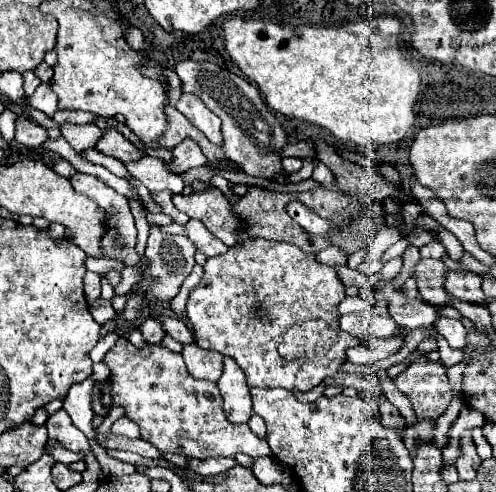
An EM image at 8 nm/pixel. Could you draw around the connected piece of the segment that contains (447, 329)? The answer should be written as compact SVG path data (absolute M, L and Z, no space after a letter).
M440 318L434 328L438 330L438 334L442 334L448 340L448 346L452 350L462 350L468 342L466 342L466 328L462 326L460 320L452 320L452 318Z

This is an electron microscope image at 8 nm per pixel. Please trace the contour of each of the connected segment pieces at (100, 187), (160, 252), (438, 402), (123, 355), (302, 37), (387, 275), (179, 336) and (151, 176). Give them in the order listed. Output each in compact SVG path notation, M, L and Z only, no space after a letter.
M76 172L72 176L72 186L76 192L80 194L88 194L90 198L94 198L100 208L108 210L110 212L110 220L108 220L108 234L104 234L104 242L102 242L102 250L104 250L104 256L108 258L114 258L114 260L120 260L124 262L126 266L136 266L140 262L134 246L136 246L136 226L134 226L134 216L130 212L130 206L128 206L128 200L124 196L120 196L118 192L114 192L110 186L106 186L102 180L98 180L96 176L90 176L90 174L82 174L82 172Z
M150 226L146 258L150 260L148 272L150 272L152 284L150 284L150 288L146 290L144 296L148 300L154 300L154 302L170 302L178 294L184 278L192 272L192 268L196 264L194 254L196 254L196 246L188 238L184 238L184 236L168 236L168 234L160 232L158 226Z
M426 356L410 364L398 378L394 378L394 382L412 402L420 420L438 420L438 416L444 414L448 404L456 398L446 368L440 362L432 364Z
M120 338L104 356L104 362L112 370L112 406L122 406L126 418L140 426L142 438L158 450L200 460L212 456L234 456L238 452L252 458L272 456L264 438L252 434L248 426L232 426L224 418L218 386L208 380L192 378L182 354L160 344L148 344L144 350L138 350Z
M380 15L371 21L336 28L290 28L234 16L222 22L224 48L276 112L316 124L340 140L382 146L400 142L412 128L420 74L402 56L396 36L392 36L401 30L399 19Z
M398 256L394 260L388 260L380 273L368 279L368 284L373 290L376 290L379 288L380 282L392 282L400 274L400 270L402 270L402 258Z
M160 314L156 320L160 322L162 330L164 330L168 336L172 336L174 340L178 340L178 342L182 342L182 344L190 344L190 342L194 342L190 330L186 328L186 324L184 324L182 320L178 320L178 318L170 318L170 316L162 316L162 314Z
M144 156L140 162L126 162L126 170L138 178L150 192L158 190L172 190L180 194L184 190L184 182L176 174L168 174L164 162L160 158Z

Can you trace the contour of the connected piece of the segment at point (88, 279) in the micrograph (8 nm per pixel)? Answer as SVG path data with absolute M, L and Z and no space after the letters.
M92 272L84 274L84 292L90 304L100 298L100 276L98 274L92 274Z

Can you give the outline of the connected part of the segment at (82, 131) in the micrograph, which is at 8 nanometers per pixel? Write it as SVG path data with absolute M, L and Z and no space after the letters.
M62 124L60 126L62 136L68 140L68 144L76 150L76 152L84 152L96 146L96 142L102 138L102 130L94 124Z

